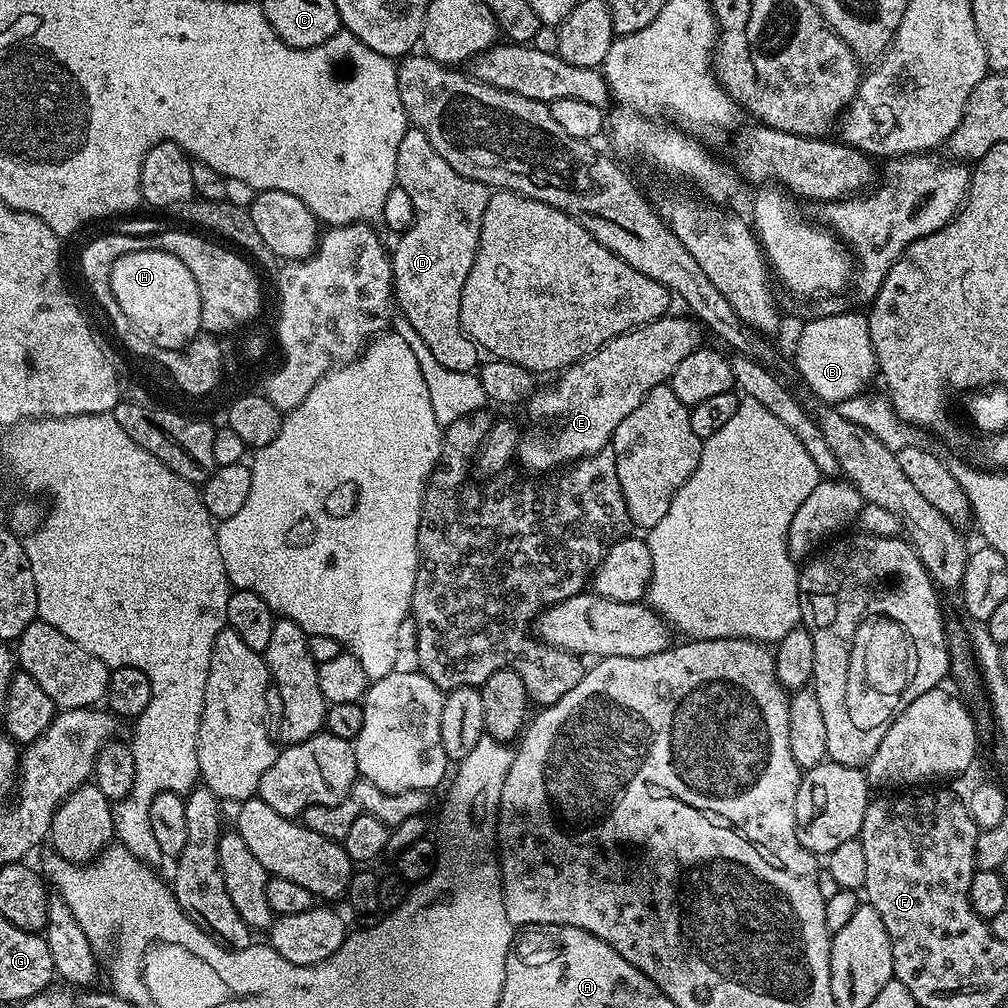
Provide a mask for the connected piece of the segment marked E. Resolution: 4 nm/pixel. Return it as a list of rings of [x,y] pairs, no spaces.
[[[665,314],[658,320],[641,324],[631,332],[615,336],[585,360],[563,369],[555,377],[556,384],[534,391],[526,401],[528,425],[522,428],[520,440],[516,444],[515,459],[518,464],[520,460],[521,466],[529,468],[532,472],[552,472],[555,468],[571,466],[576,461],[593,456],[595,452],[609,447],[614,430],[618,430],[618,422],[622,422],[622,418],[626,418],[626,414],[630,414],[630,410],[634,410],[638,402],[642,402],[642,398],[646,398],[646,394],[654,390],[654,386],[668,384],[674,370],[678,370],[678,362],[682,362],[682,358],[688,357],[692,351],[701,347],[701,329],[697,321],[687,315],[684,315],[685,317],[672,315]]]

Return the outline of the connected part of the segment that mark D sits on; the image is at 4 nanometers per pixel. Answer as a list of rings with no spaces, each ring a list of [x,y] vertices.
[[[415,126],[409,127],[398,146],[396,182],[399,188],[406,190],[406,194],[410,194],[410,203],[414,206],[414,222],[405,232],[399,233],[397,240],[400,241],[397,242],[396,249],[393,247],[390,252],[395,303],[410,326],[418,330],[418,338],[430,346],[430,354],[434,354],[442,366],[459,372],[473,371],[478,364],[478,345],[464,334],[464,327],[460,324],[460,303],[462,286],[466,286],[470,266],[474,266],[480,245],[482,218],[486,214],[490,189],[487,184],[474,182],[458,174],[458,170],[454,170],[454,166],[450,166],[450,162],[446,162],[446,158],[442,158],[434,146],[430,146],[424,131]]]

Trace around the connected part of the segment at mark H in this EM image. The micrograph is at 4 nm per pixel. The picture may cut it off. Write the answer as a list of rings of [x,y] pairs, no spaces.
[[[138,250],[134,254],[122,254],[118,262],[114,262],[114,270],[110,270],[110,290],[114,290],[114,298],[118,306],[122,306],[122,314],[126,314],[128,323],[135,326],[136,331],[144,337],[152,348],[180,350],[201,335],[202,298],[198,282],[194,282],[194,274],[186,270],[174,254],[166,254],[162,250]]]

